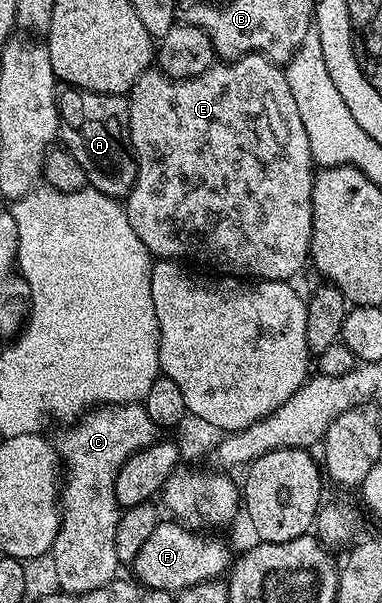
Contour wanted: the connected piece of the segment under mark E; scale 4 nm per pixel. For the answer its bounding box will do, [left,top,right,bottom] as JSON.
[126,52,314,282]

